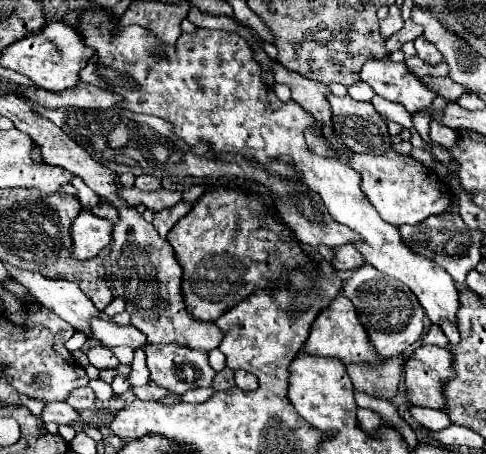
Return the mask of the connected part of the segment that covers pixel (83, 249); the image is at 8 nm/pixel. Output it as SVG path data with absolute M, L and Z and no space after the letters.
M82 210L72 224L72 250L76 260L98 256L112 240L112 222L88 210Z

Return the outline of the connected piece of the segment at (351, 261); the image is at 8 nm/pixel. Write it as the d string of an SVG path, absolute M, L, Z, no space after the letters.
M344 244L334 250L334 258L330 264L334 270L340 270L340 272L354 270L364 264L364 258L360 256L360 252L356 252L356 248L352 248L352 244Z

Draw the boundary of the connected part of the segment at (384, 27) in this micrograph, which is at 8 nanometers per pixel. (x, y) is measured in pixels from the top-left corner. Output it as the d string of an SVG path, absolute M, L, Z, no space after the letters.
M392 4L388 16L386 16L384 20L380 20L380 34L382 34L384 38L390 38L390 36L392 36L396 30L400 30L402 26L404 26L404 22L402 22L402 18L400 18L400 8L398 8L396 4Z

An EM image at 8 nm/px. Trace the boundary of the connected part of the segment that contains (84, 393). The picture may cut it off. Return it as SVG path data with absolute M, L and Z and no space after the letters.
M84 386L84 388L76 388L68 398L66 402L74 408L74 410L92 410L94 408L94 402L96 402L96 396L92 392L90 386Z

